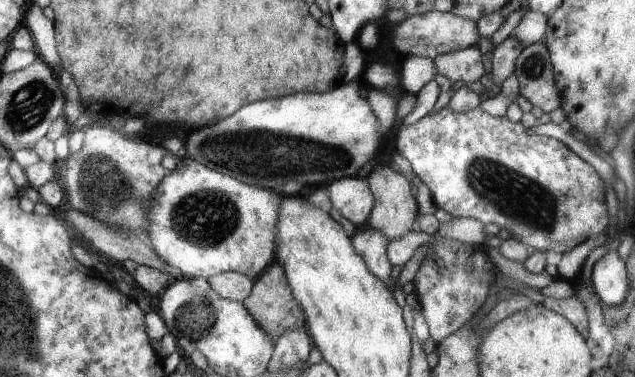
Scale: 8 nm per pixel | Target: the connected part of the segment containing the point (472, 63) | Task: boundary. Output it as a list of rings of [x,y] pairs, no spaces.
[[[479,45],[438,55],[434,62],[438,73],[459,86],[472,84],[485,74]]]

